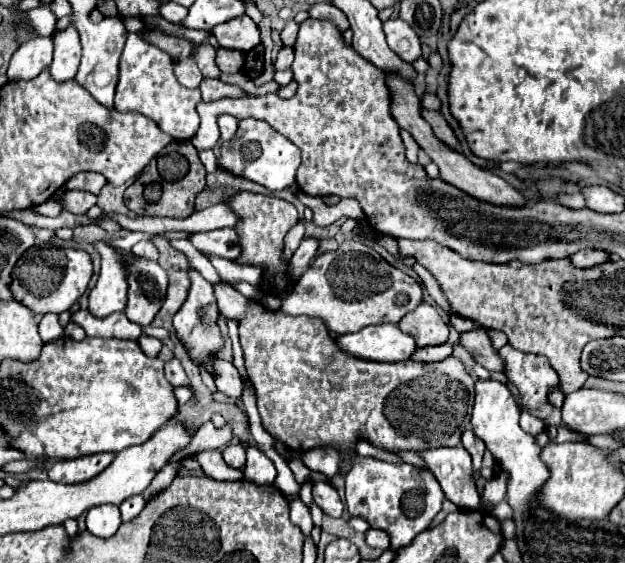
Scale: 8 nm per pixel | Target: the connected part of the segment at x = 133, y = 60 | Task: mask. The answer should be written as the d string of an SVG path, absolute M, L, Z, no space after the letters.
M129 33L122 57L120 57L120 75L116 85L114 107L120 113L140 113L168 133L176 141L190 141L196 135L200 117L196 105L202 101L200 89L184 87L174 75L174 59L158 49L156 45L144 41L136 33Z

